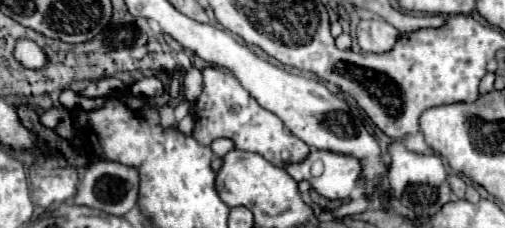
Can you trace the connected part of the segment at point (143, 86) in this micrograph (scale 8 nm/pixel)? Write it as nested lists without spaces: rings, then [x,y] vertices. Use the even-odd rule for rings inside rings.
[[[143,78],[143,80],[137,80],[129,86],[129,92],[131,96],[141,96],[141,98],[153,98],[153,96],[159,96],[163,92],[163,84],[157,80],[157,78]]]

